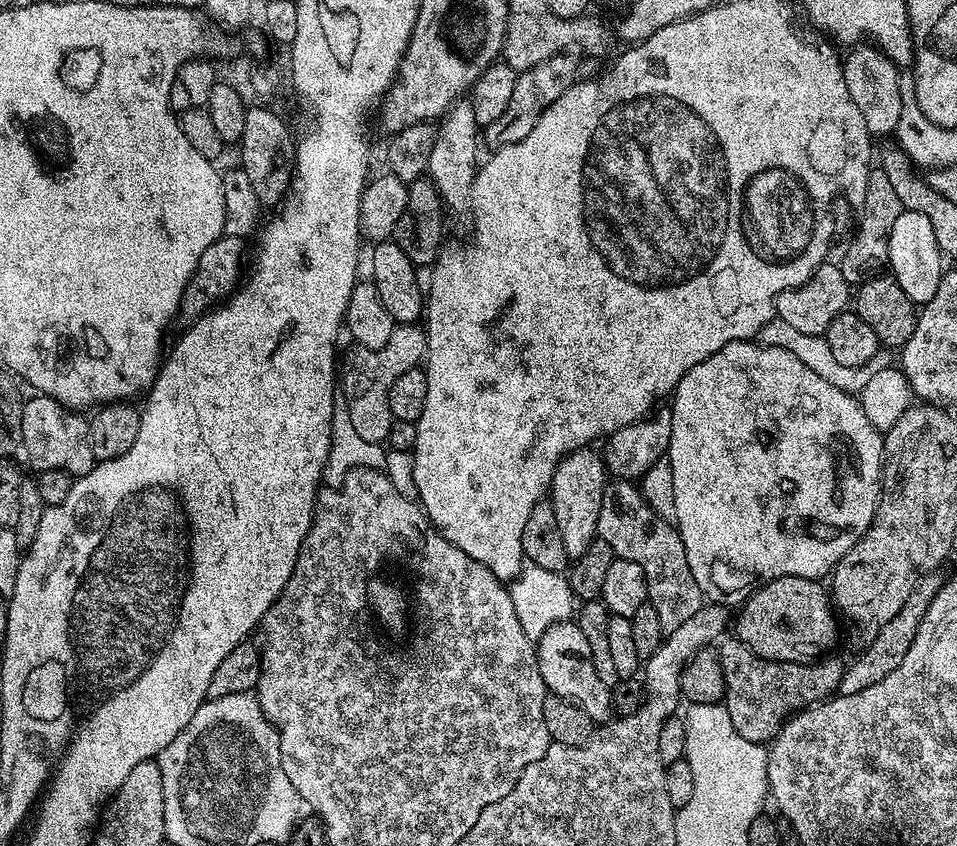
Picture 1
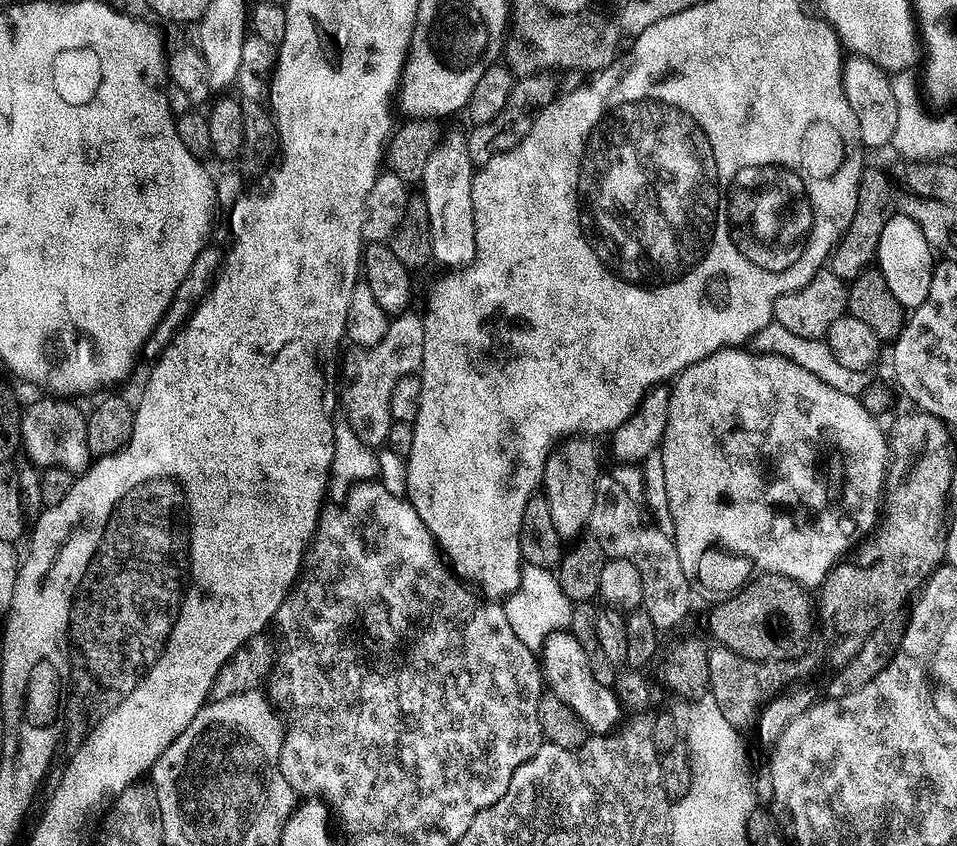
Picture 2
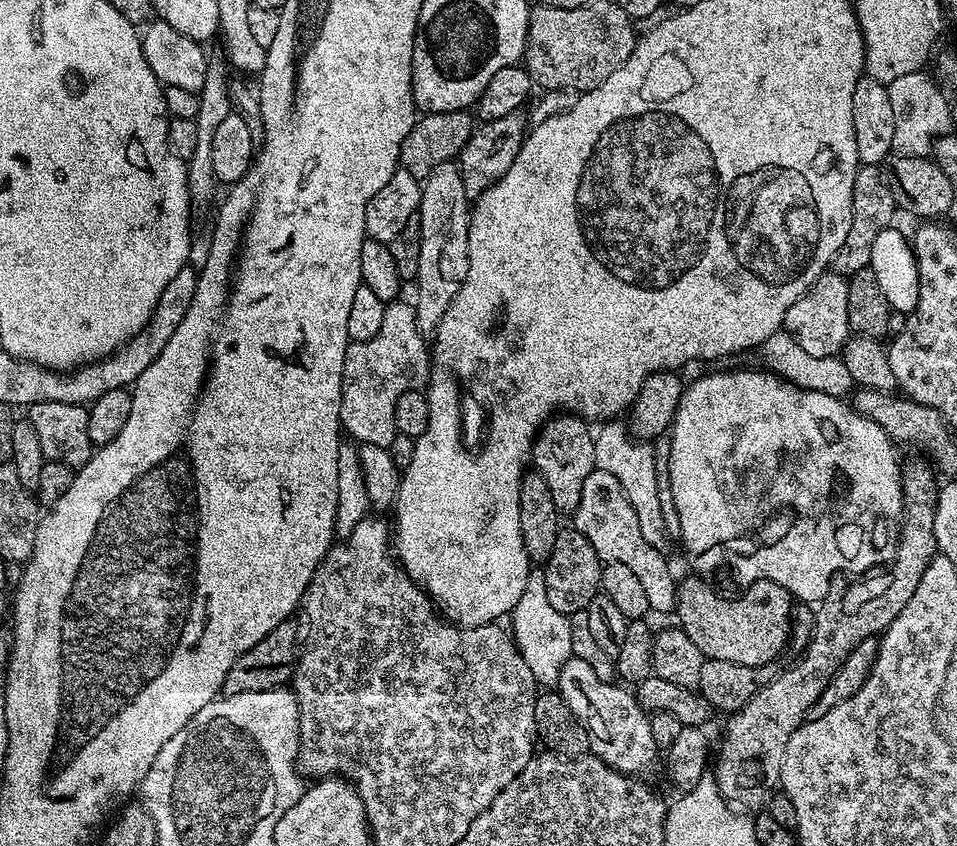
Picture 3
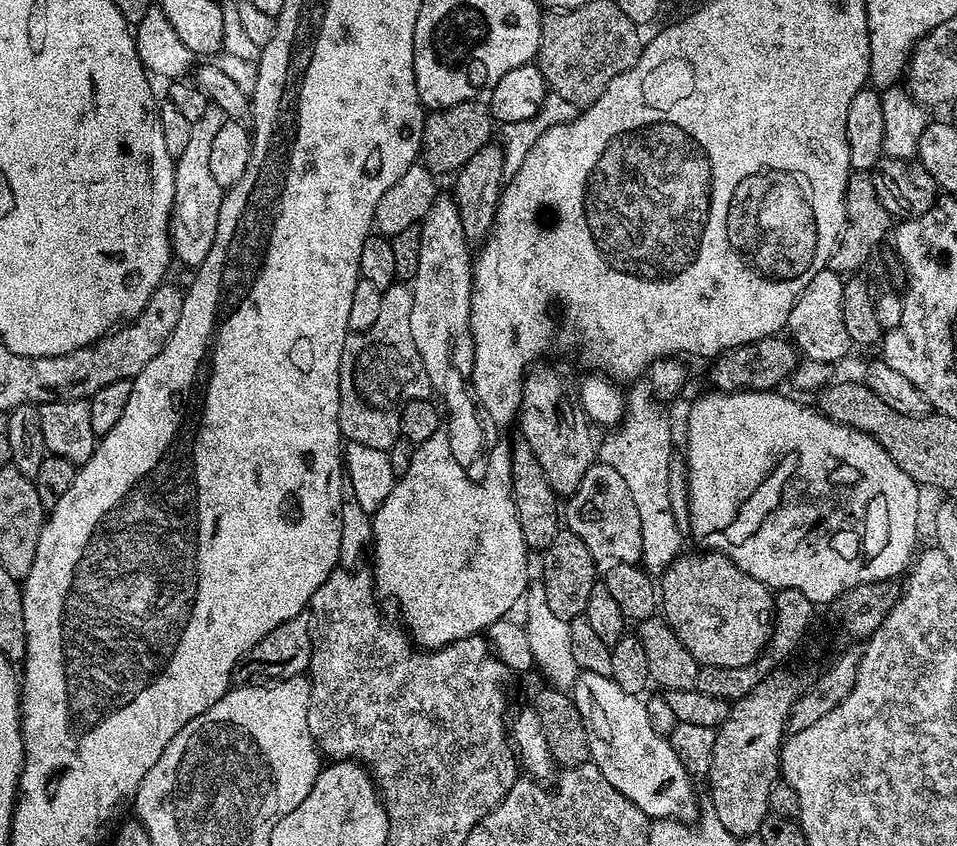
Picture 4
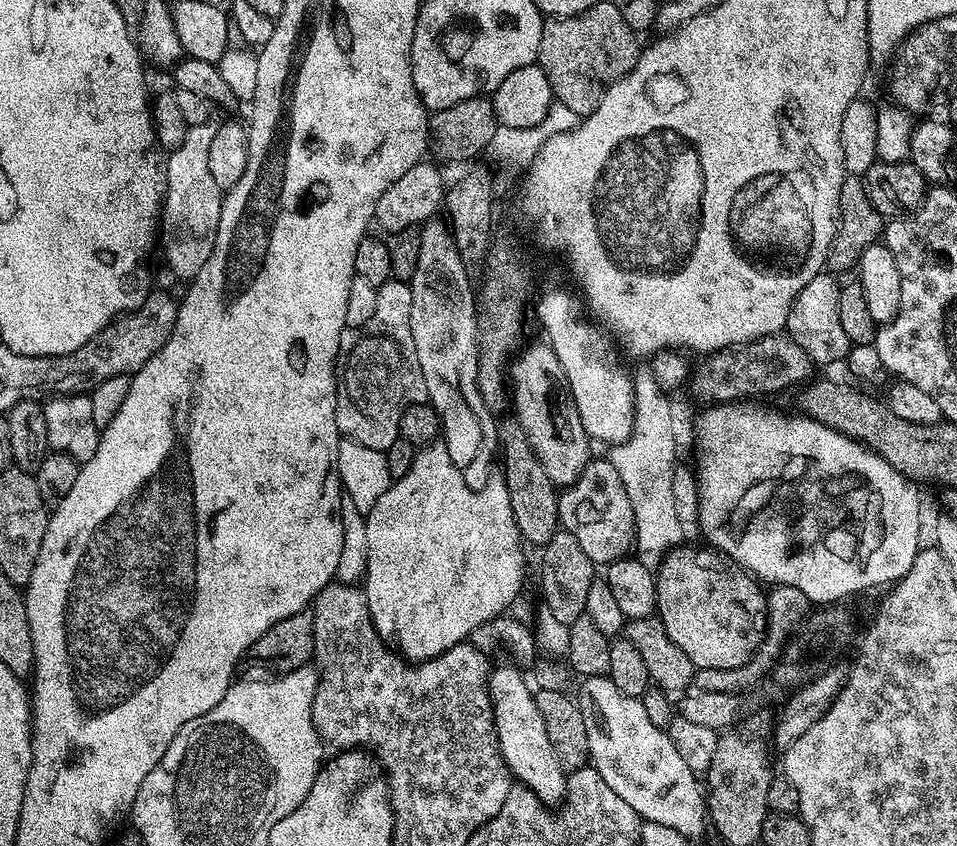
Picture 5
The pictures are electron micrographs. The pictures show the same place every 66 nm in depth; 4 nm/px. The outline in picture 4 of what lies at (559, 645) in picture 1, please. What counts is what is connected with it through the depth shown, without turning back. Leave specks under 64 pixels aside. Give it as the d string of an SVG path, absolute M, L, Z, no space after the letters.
M580 672L571 686L570 695L588 725L588 734L591 737L588 742L588 755L591 763L595 764L602 778L610 782L610 786L630 798L630 802L634 802L653 821L675 818L692 822L697 819L698 807L692 801L693 777L689 776L682 762L678 762L678 754L674 754L671 739L658 735L654 726L650 726L644 700L639 695L622 690L611 676L593 672Z

